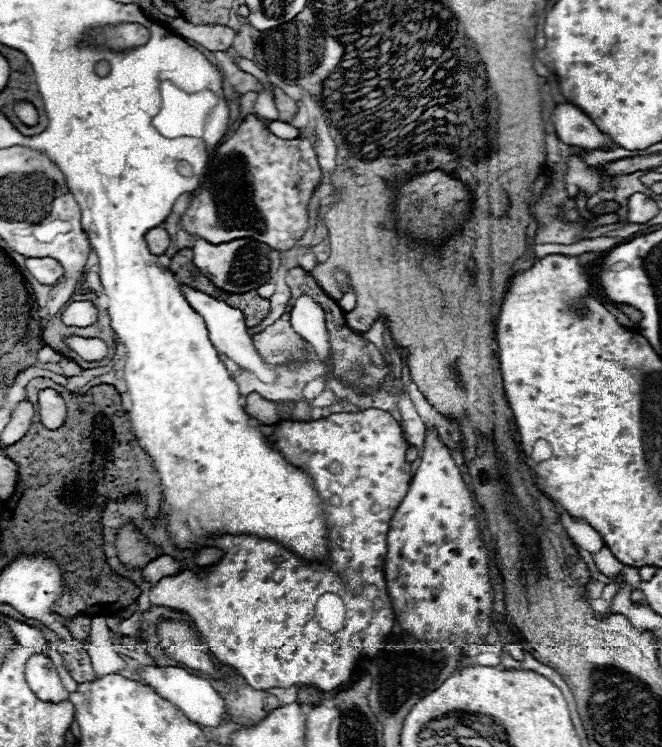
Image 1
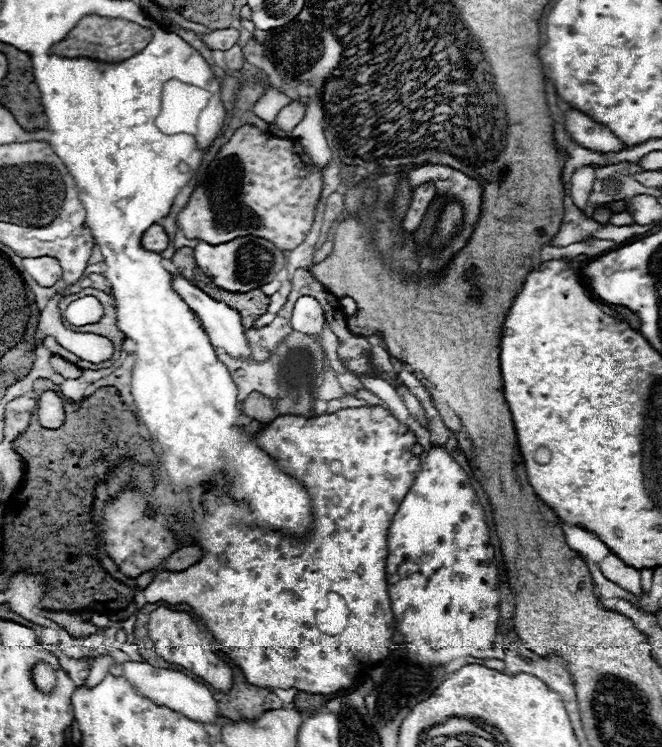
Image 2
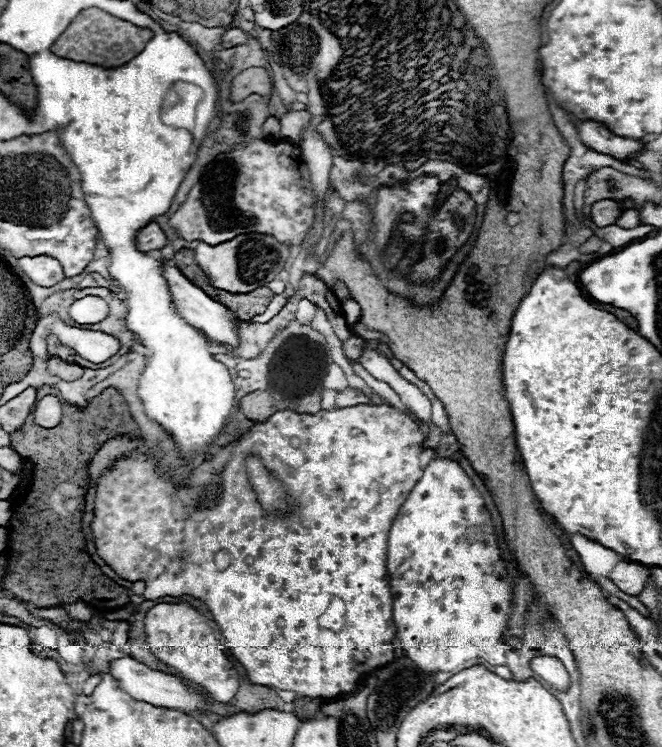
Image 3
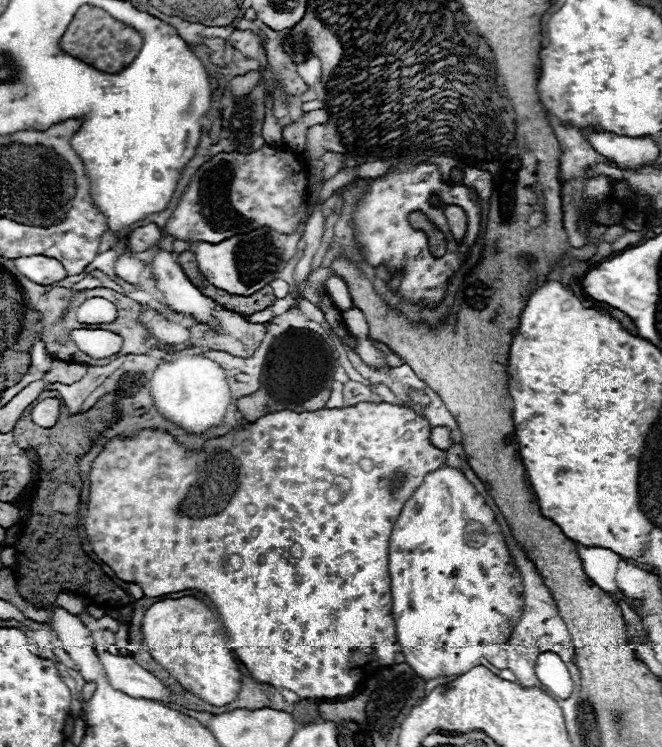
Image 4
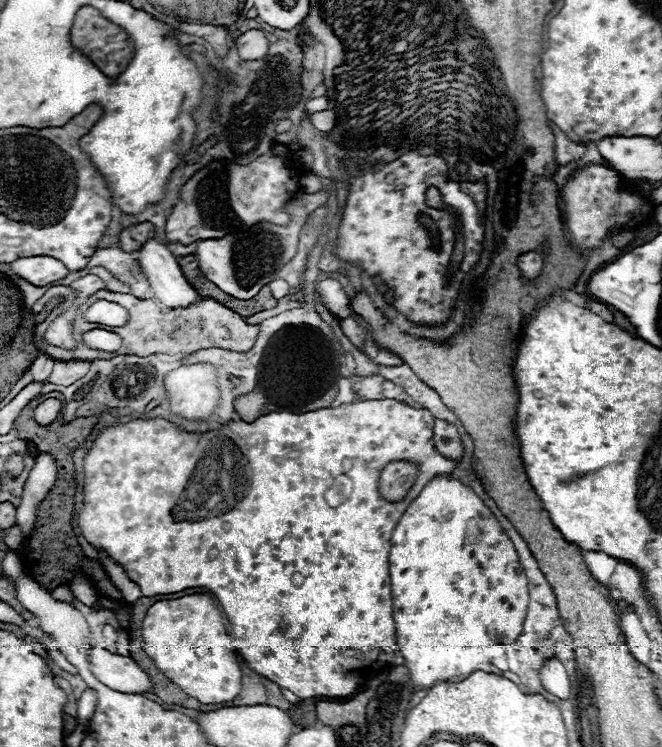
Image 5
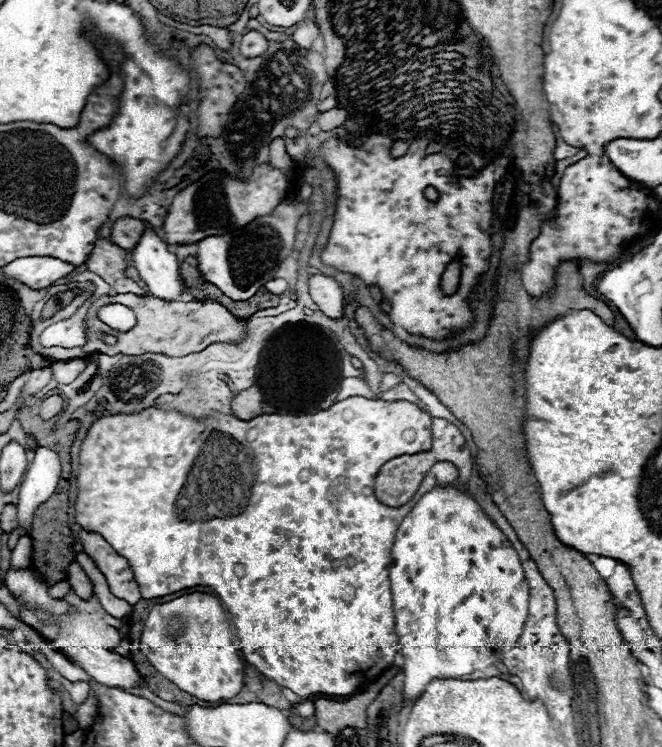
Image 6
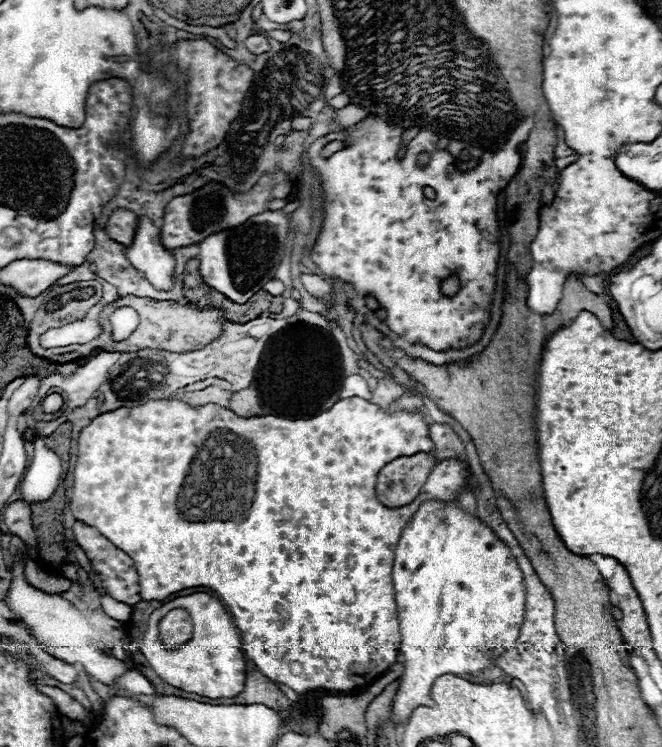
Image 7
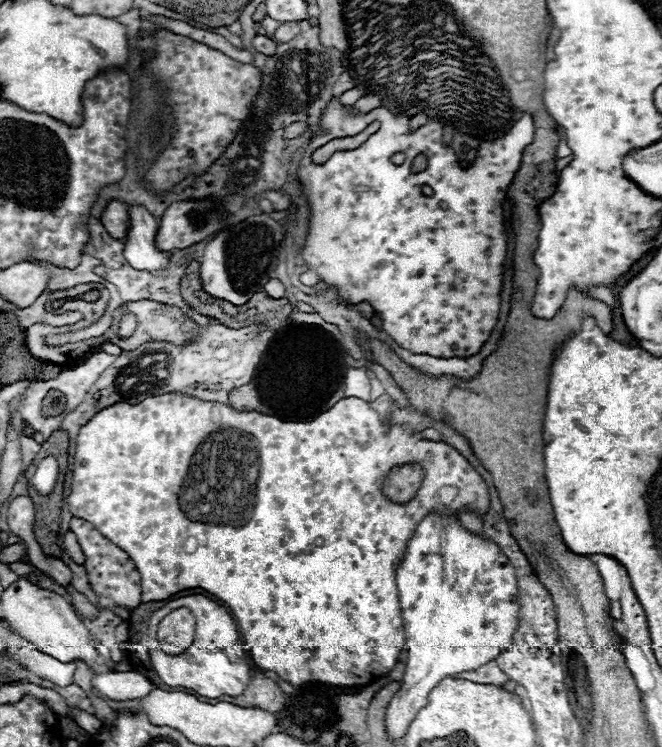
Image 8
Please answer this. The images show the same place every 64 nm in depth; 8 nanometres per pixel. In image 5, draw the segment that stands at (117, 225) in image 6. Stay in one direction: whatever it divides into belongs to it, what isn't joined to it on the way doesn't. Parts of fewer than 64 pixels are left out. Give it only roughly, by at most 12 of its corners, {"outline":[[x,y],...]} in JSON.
{"outline":[[140,222],[124,228],[118,246],[124,252],[138,250],[154,226]]}

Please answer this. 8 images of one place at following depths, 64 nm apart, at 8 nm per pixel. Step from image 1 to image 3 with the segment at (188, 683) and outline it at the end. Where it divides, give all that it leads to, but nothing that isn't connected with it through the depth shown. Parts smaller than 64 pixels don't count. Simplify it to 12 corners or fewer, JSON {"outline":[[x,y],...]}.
{"outline":[[130,656],[110,660],[110,676],[136,700],[206,712],[204,696],[178,676]]}

